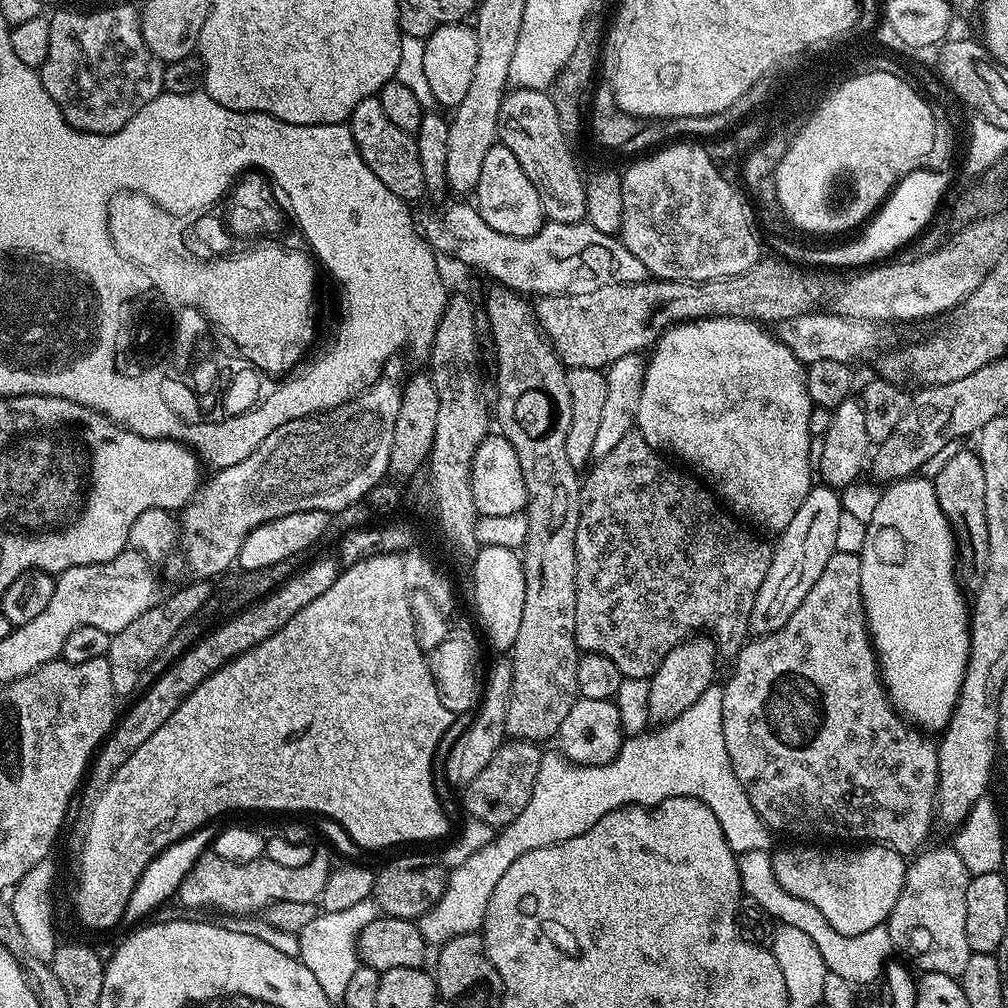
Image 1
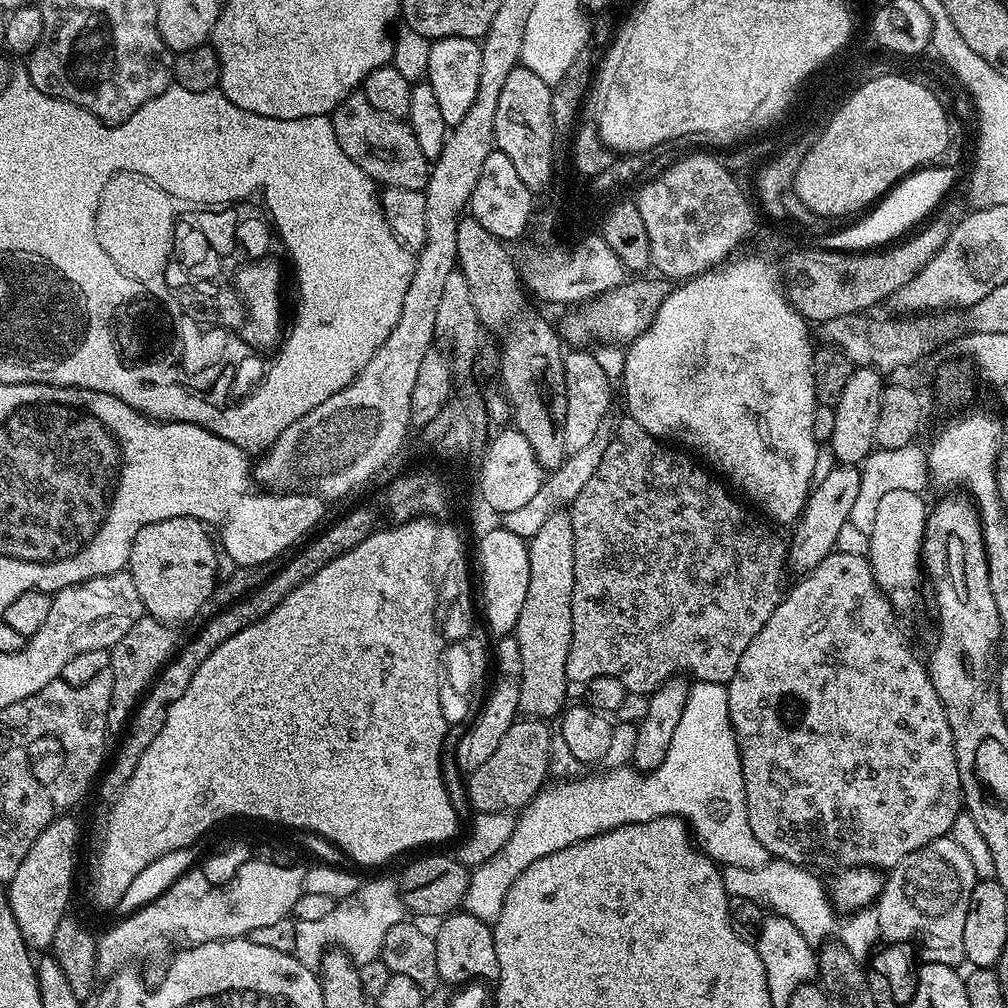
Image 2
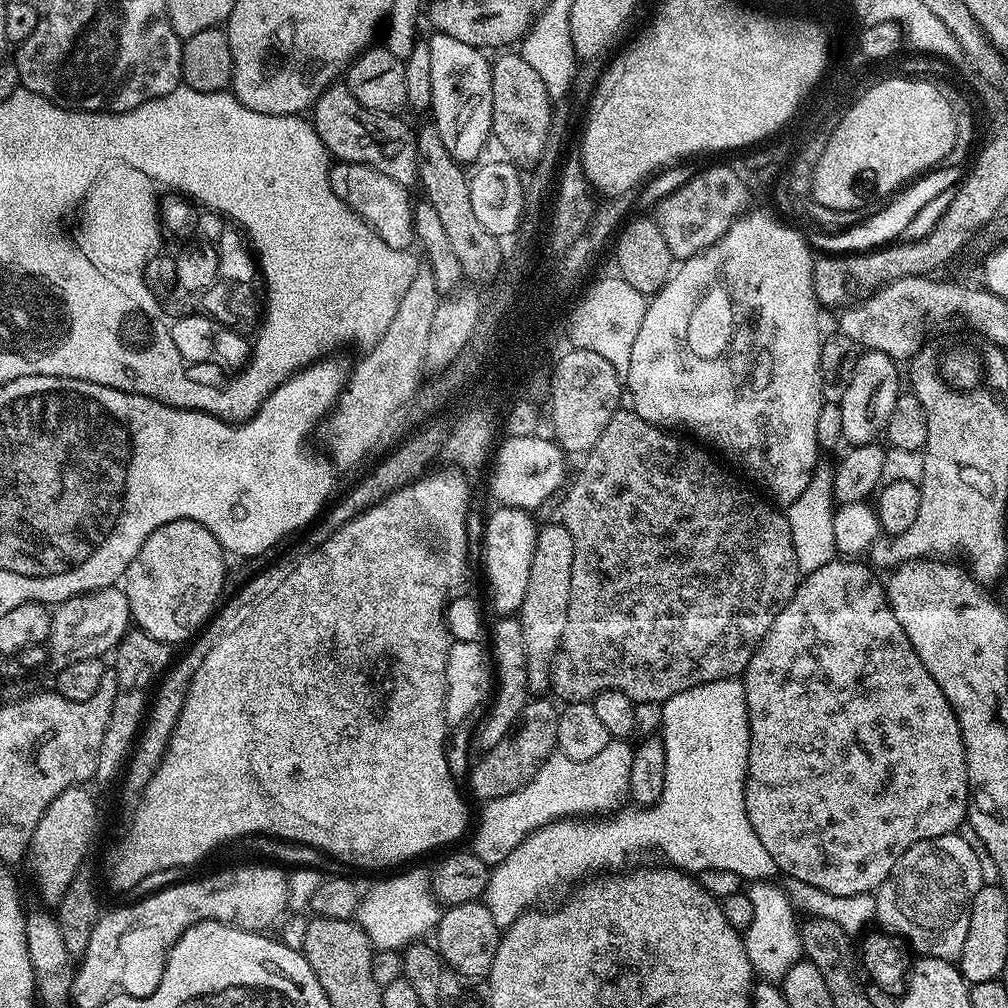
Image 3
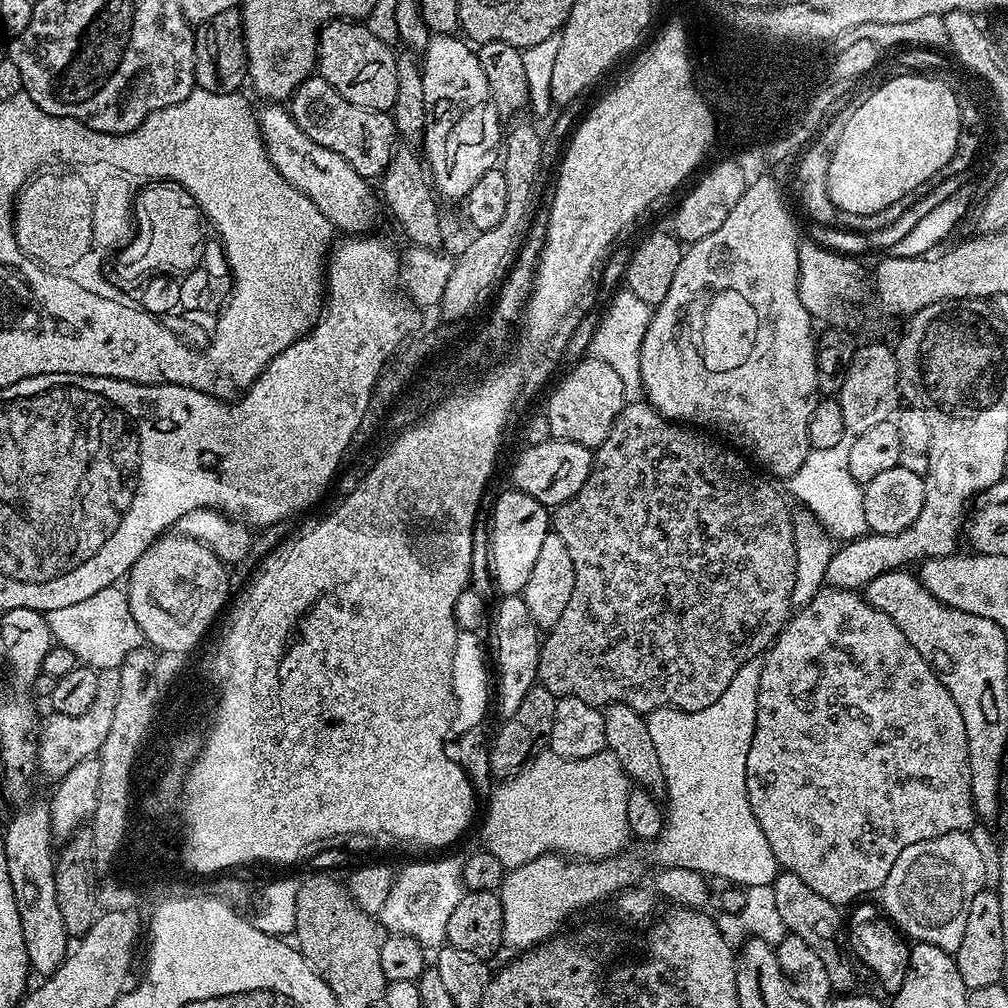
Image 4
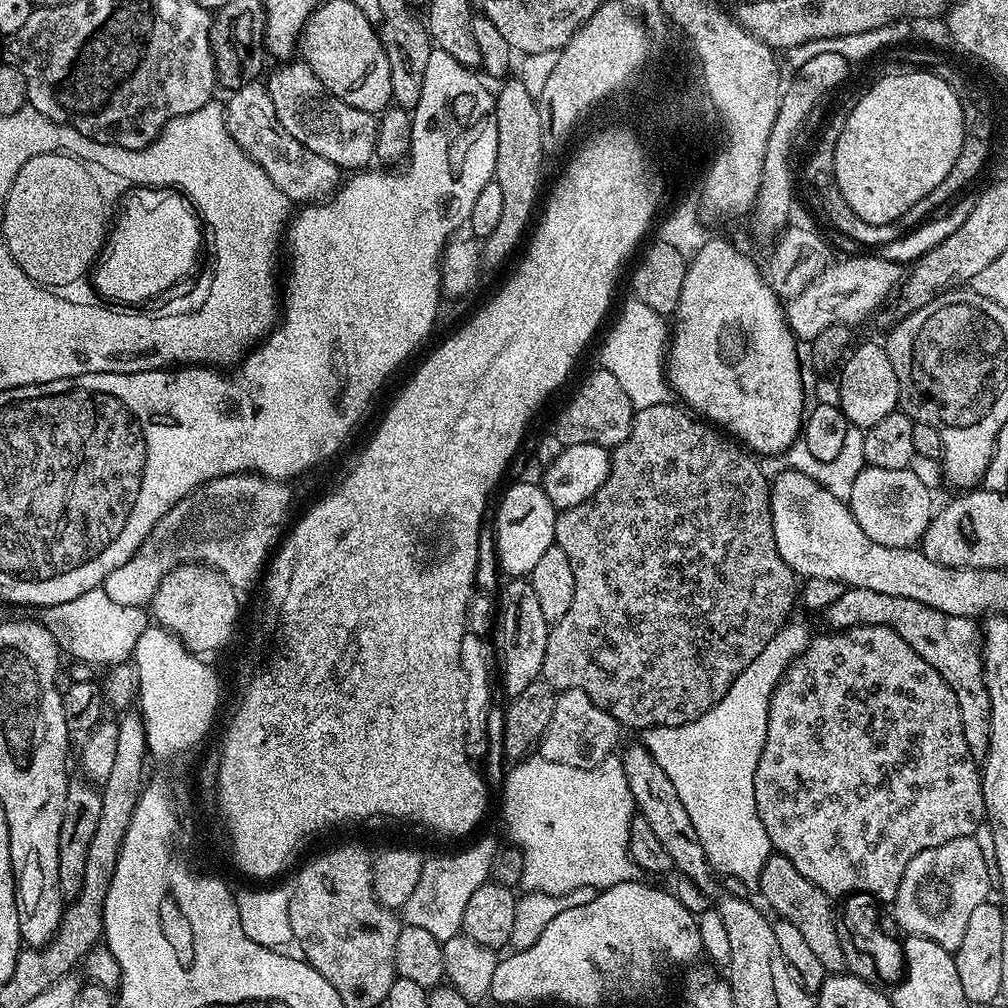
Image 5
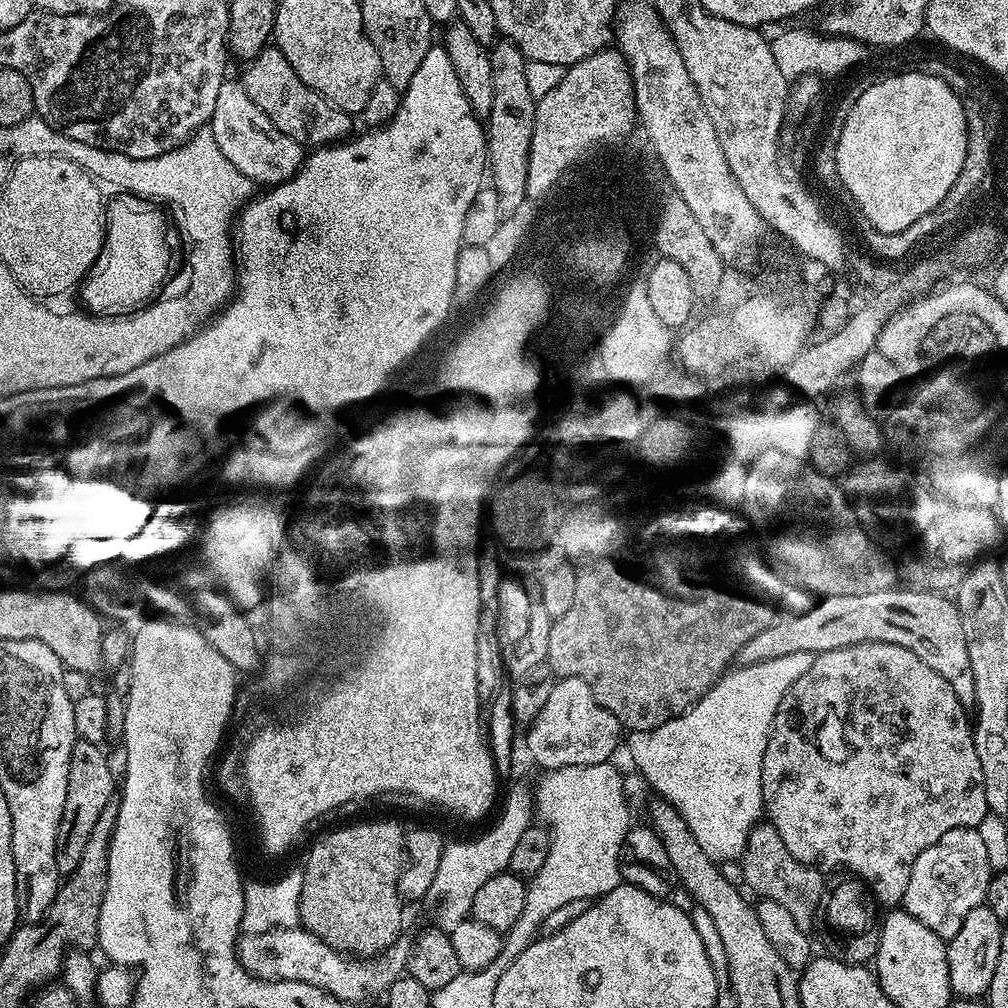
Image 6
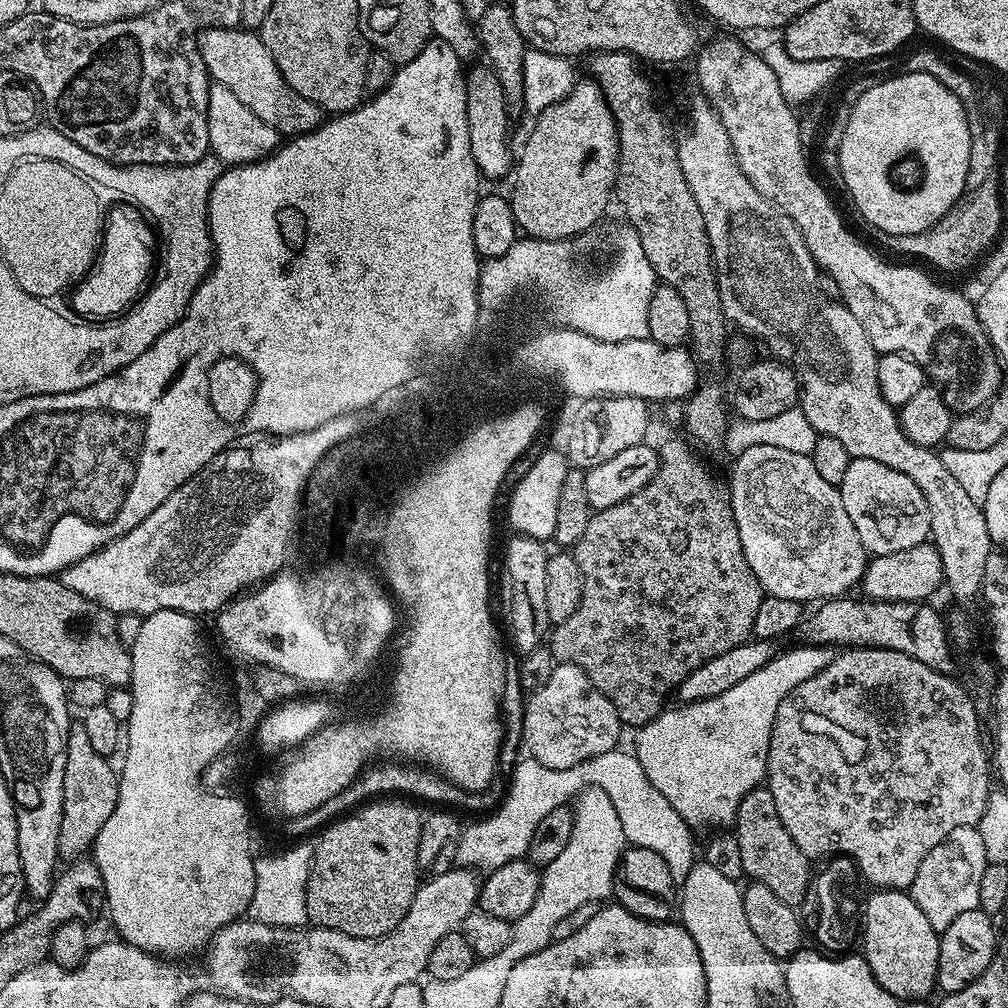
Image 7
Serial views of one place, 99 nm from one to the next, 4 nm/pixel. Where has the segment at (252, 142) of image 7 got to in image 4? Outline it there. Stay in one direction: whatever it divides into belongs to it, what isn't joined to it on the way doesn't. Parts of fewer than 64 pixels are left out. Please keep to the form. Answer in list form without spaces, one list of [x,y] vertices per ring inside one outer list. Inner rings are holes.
[[[272,102],[265,105],[264,108],[263,112],[261,110],[259,113],[258,123],[261,136],[264,139],[264,147],[278,172],[300,192],[306,193],[311,201],[318,206],[319,212],[333,224],[335,229],[339,231],[342,229],[346,231],[344,233],[352,236],[369,233],[378,218],[378,206],[380,207],[380,204],[377,193],[375,196],[367,177],[358,174],[350,162],[346,162],[345,158],[335,153],[334,150],[329,150],[326,146],[321,146],[318,142],[314,142],[293,122],[291,111],[287,107]]]

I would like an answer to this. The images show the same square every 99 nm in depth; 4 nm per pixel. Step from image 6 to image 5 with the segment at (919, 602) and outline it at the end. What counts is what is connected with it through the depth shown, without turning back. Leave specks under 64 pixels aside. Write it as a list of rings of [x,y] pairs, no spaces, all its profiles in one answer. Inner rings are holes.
[[[845,587],[844,593],[830,607],[824,609],[822,616],[823,619],[828,619],[827,627],[832,630],[853,628],[859,624],[881,624],[894,630],[894,634],[906,638],[906,642],[910,642],[910,646],[914,646],[914,650],[918,650],[918,654],[922,654],[922,658],[926,658],[926,662],[930,662],[930,666],[934,666],[934,670],[938,670],[938,674],[946,678],[950,690],[954,690],[958,698],[958,714],[962,714],[966,746],[970,746],[973,756],[984,757],[986,746],[990,742],[990,698],[984,685],[984,663],[980,649],[982,628],[973,617],[942,614],[942,610],[934,610],[922,602],[914,602],[914,598],[898,598],[894,594],[879,593],[878,590],[850,587]]]

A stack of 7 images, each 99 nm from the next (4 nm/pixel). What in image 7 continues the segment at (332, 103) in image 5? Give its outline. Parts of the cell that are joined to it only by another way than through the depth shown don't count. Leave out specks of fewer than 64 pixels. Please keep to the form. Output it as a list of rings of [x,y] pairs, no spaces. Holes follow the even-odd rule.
[[[243,26],[206,28],[200,33],[198,39],[202,62],[206,62],[209,77],[213,81],[221,83],[222,86],[229,87],[243,106],[248,106],[254,114],[258,114],[263,122],[272,126],[281,137],[301,136],[307,132],[312,132],[324,123],[326,119],[324,109],[318,107],[314,102],[310,102],[310,98],[302,98],[302,94],[298,94],[298,90],[294,90],[294,86],[290,86],[290,82],[286,82],[286,78],[282,78],[282,70],[278,70],[278,66],[274,62],[274,54],[270,54],[270,50],[266,50],[262,38],[255,31]]]

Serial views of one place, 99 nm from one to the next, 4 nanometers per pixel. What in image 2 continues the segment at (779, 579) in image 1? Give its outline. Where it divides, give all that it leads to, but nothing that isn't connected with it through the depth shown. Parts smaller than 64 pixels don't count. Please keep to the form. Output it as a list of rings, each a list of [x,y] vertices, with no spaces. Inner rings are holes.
[[[837,463],[834,470],[830,470],[830,474],[826,474],[826,479],[822,482],[815,482],[814,487],[808,497],[808,505],[804,507],[798,523],[795,525],[796,537],[790,540],[788,550],[788,564],[796,567],[800,574],[807,574],[814,566],[818,566],[818,562],[822,562],[822,558],[826,558],[836,547],[836,539],[841,527],[848,523],[848,515],[854,506],[854,501],[858,495],[858,485],[862,482],[860,477],[860,469],[855,464]]]

